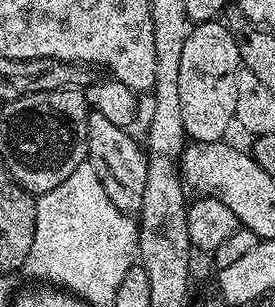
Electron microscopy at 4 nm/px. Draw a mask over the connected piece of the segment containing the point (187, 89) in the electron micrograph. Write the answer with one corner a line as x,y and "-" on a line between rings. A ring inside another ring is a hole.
212,21
192,26
181,49
181,70
177,73
177,90
181,92
181,121
185,121
188,140
217,143
233,127
240,70
237,41
226,22

